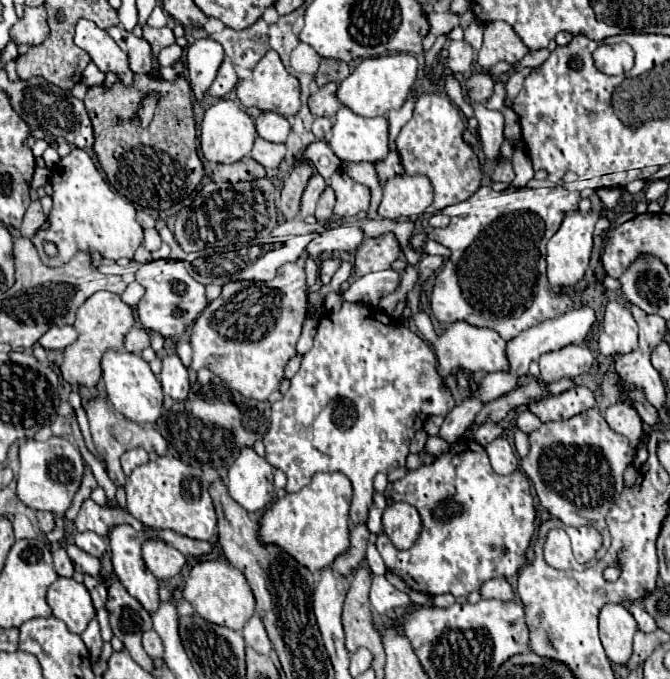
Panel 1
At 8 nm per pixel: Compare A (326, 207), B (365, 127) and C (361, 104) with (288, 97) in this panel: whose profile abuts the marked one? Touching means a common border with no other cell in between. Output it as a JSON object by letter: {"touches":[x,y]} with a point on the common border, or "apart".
{"A":"apart","B":"apart","C":"apart"}

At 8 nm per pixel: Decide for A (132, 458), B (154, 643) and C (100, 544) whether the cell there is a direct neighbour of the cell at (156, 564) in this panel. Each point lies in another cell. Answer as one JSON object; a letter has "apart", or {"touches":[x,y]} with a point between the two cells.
{"A":"apart","B":"apart","C":"apart"}

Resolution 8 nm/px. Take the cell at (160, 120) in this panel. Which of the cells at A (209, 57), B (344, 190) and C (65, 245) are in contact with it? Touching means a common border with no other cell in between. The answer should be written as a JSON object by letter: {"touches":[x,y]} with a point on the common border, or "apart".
{"A":{"touches":[189,84]},"B":"apart","C":{"touches":[108,180]}}

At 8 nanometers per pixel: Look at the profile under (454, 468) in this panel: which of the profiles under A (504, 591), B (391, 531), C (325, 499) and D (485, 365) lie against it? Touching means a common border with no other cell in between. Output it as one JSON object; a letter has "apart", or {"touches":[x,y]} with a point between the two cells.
{"A":{"touches":[490,579]},"B":{"touches":[419,532]},"C":"apart","D":"apart"}

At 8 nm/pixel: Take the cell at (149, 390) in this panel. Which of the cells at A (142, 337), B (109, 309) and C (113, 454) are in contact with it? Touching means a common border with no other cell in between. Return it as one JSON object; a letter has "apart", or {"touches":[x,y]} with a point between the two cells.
{"A":{"touches":[132,352]},"B":{"touches":[102,357]},"C":{"touches":[124,415]}}

